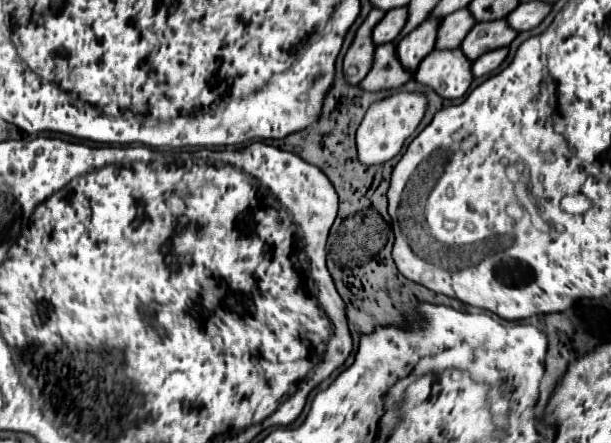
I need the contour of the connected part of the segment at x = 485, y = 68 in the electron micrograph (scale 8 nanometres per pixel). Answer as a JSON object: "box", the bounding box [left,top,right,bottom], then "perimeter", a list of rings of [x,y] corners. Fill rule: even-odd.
{"box":[473,47,509,77],"perimeter":[[[503,47],[503,49],[493,49],[493,51],[487,51],[485,55],[481,55],[477,61],[473,61],[473,75],[475,77],[481,77],[481,75],[487,75],[491,71],[495,71],[503,59],[507,57],[509,49]]]}

